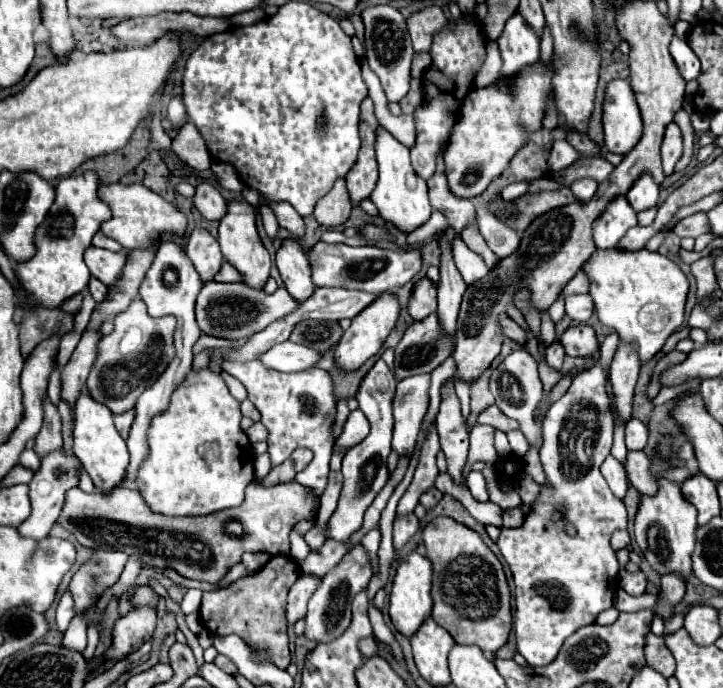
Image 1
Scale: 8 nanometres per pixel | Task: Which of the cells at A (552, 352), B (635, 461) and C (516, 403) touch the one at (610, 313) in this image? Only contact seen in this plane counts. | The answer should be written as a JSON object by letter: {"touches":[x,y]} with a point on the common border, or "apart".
{"A":"apart","B":"apart","C":"apart"}

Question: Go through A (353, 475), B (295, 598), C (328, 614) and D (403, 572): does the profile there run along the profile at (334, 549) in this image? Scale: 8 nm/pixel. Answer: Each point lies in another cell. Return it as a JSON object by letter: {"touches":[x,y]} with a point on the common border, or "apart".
{"A":{"touches":[339,542]},"B":{"touches":[311,574]},"C":{"touches":[334,566]},"D":"apart"}

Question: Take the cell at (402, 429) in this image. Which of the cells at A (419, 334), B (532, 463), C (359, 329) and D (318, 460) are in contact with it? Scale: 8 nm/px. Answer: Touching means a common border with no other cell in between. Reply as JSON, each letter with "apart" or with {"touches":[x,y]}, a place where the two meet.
{"A":{"touches":[413,375]},"B":"apart","C":"apart","D":"apart"}

